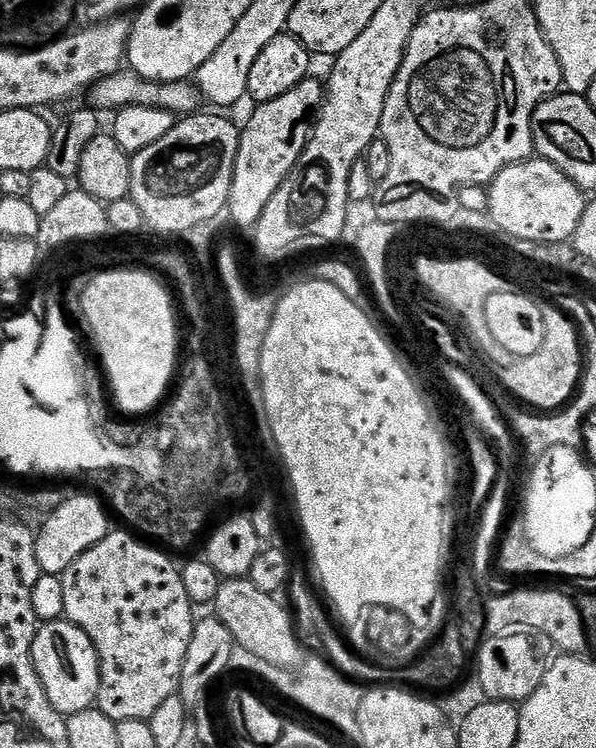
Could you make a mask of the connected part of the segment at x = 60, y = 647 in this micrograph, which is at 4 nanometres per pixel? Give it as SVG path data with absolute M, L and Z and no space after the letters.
M63 618L41 623L36 630L32 647L34 670L38 670L38 678L46 690L46 698L50 698L50 706L61 712L65 718L78 714L82 710L93 707L96 703L98 686L100 685L100 663L98 653L94 650L94 642L78 626Z

